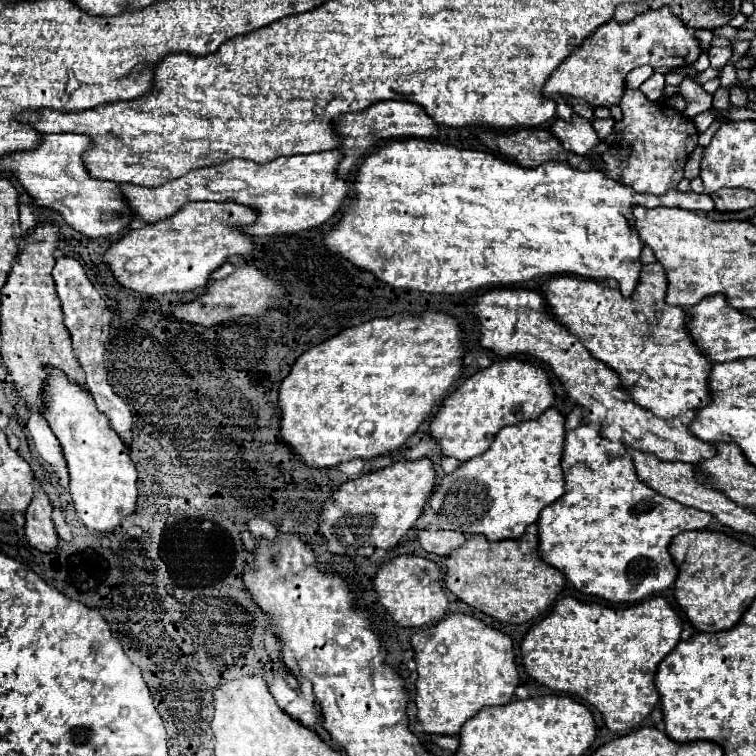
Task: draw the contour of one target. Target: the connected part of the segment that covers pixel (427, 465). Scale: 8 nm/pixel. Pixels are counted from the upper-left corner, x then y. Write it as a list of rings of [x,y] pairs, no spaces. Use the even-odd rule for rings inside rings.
[[[429,459],[397,461],[385,469],[343,483],[331,495],[331,501],[323,503],[319,515],[319,531],[327,539],[327,549],[333,555],[369,557],[377,549],[395,547],[419,519],[433,485],[435,469]]]

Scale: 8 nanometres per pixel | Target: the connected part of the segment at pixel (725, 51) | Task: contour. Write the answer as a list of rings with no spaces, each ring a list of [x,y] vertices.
[[[711,47],[709,49],[711,67],[725,67],[731,55],[733,55],[733,47]]]

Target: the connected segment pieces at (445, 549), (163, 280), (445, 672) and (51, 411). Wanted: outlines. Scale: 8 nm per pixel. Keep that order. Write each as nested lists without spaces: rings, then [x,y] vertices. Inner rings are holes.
[[[427,529],[419,531],[419,543],[427,553],[435,555],[449,555],[453,549],[465,543],[469,535],[453,533],[453,531],[439,531],[439,529]]]
[[[187,203],[175,215],[143,225],[117,239],[103,255],[121,287],[137,293],[185,293],[205,287],[209,275],[233,255],[247,255],[253,249],[243,227],[253,223],[257,213],[237,203]]]
[[[451,613],[413,633],[411,647],[417,663],[417,719],[427,733],[457,735],[463,723],[483,707],[507,705],[513,699],[515,687],[519,685],[513,641],[483,621],[471,615]]]
[[[49,369],[43,401],[43,415],[61,443],[69,467],[69,493],[77,517],[91,533],[113,531],[123,517],[137,509],[137,469],[129,457],[127,445],[113,433],[113,429],[109,429],[109,421],[93,405],[91,393],[73,385],[65,373]]]

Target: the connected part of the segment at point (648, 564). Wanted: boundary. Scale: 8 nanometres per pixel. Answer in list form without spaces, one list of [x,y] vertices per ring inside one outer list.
[[[579,425],[577,429],[567,431],[561,465],[565,477],[565,493],[555,503],[547,505],[537,519],[537,553],[541,559],[547,565],[559,569],[565,575],[567,583],[571,583],[579,593],[601,597],[609,603],[635,603],[669,589],[677,579],[673,559],[667,551],[669,541],[677,533],[705,529],[711,521],[711,515],[653,493],[653,489],[637,479],[633,459],[627,455],[623,443],[601,437],[599,425]]]

